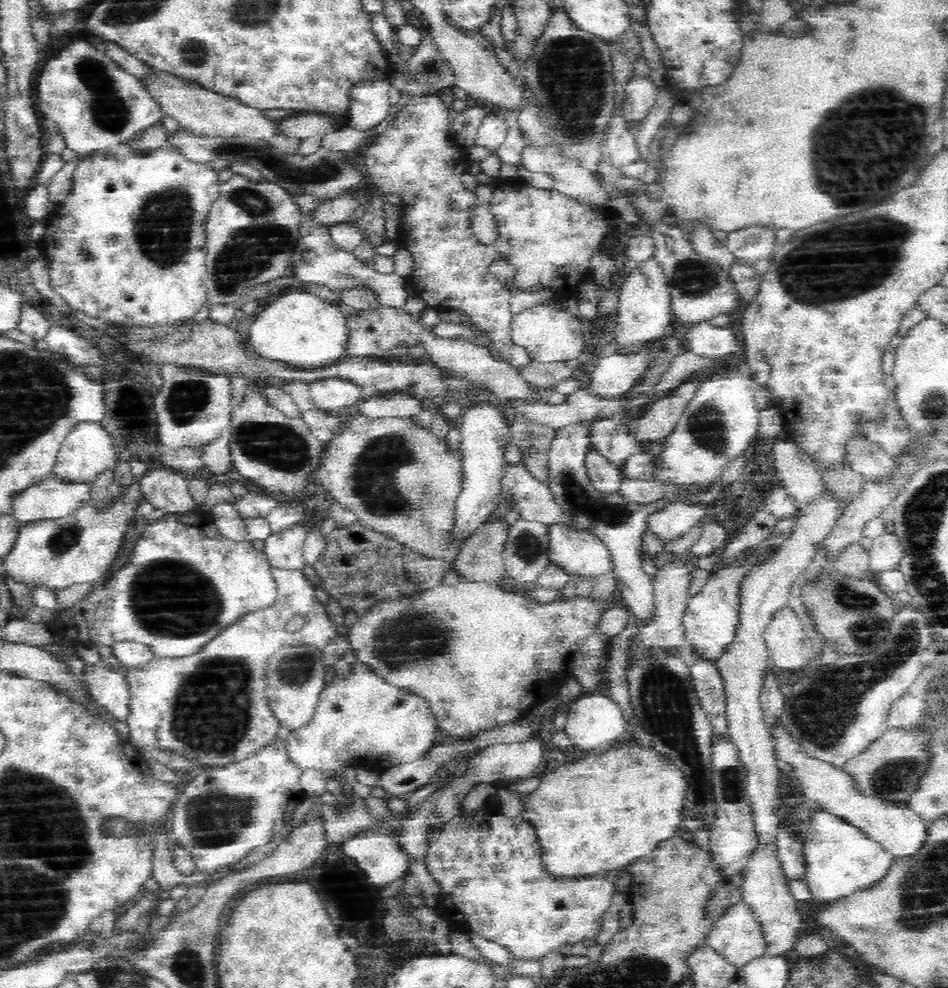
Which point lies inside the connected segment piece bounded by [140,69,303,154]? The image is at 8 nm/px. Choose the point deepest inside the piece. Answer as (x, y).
(200, 111)

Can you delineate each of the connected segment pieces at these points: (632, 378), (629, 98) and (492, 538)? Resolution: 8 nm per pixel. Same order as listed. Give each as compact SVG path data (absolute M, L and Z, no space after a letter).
M648 342L633 355L613 355L600 357L590 371L590 392L603 399L622 397L632 384L640 378L640 372L648 368Z
M634 74L626 84L626 94L622 102L622 117L629 122L642 120L654 106L659 87L650 78Z
M504 518L482 522L460 545L453 569L462 581L487 581L490 584L506 583L503 554L509 528Z

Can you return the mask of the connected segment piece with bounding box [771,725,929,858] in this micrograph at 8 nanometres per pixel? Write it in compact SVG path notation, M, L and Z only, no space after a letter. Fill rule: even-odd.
M782 725L775 726L771 730L771 735L775 740L777 758L791 765L795 775L800 779L801 789L808 799L818 802L824 810L839 816L848 824L861 828L894 857L907 858L907 856L916 855L922 851L929 830L927 822L922 820L920 815L906 805L892 804L860 794L852 782L852 777L841 768L804 755L804 751L800 751L800 746L797 746Z

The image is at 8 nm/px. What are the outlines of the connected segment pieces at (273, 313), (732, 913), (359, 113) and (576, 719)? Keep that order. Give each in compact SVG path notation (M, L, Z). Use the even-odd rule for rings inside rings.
M278 293L250 325L250 336L246 341L260 356L270 360L279 360L300 369L318 368L345 357L346 318L347 315L336 305L328 304L312 293Z
M744 901L730 906L718 922L713 922L705 942L739 970L764 956L762 928Z
M387 80L356 84L349 93L348 126L360 132L368 132L384 122L391 106L388 99L390 88L391 82Z
M584 694L579 700L572 702L564 712L568 718L563 731L570 737L572 744L581 751L598 750L599 747L612 744L622 734L630 732L630 729L626 728L621 707L610 697L602 694Z

